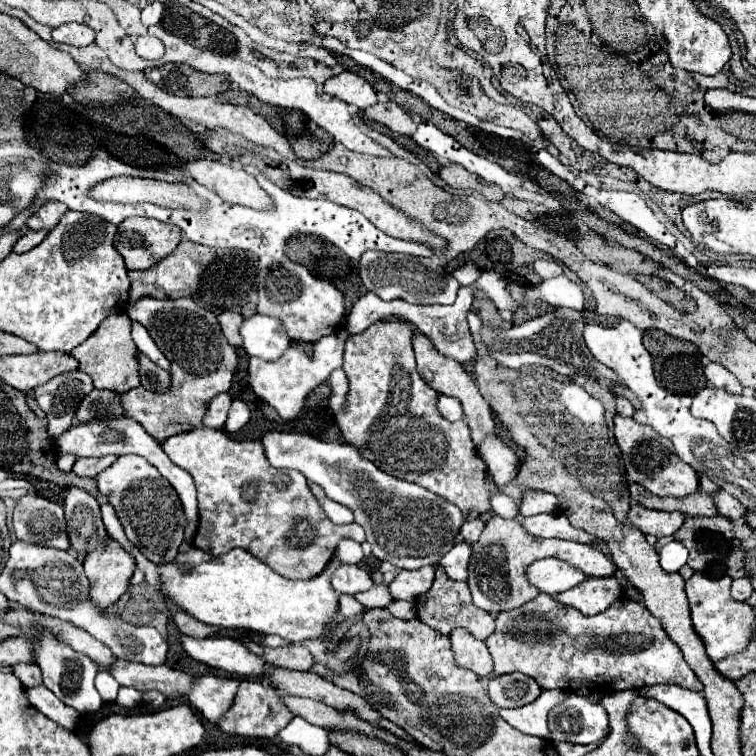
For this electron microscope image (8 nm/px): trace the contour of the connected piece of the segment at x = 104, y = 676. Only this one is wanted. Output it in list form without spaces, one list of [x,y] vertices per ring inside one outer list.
[[[101,671],[95,679],[97,691],[103,697],[103,701],[115,701],[117,691],[119,691],[119,683],[113,679],[113,675],[109,671]]]

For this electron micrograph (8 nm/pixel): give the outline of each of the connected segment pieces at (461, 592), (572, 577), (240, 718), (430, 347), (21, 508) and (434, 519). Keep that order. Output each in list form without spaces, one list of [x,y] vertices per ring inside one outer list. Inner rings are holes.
[[[437,567],[435,569],[435,581],[433,581],[431,589],[427,593],[423,593],[421,597],[417,597],[415,607],[417,607],[417,619],[423,621],[429,627],[441,631],[443,635],[449,635],[455,627],[463,627],[471,635],[475,635],[477,639],[487,639],[493,633],[493,629],[495,629],[493,617],[487,611],[477,609],[471,603],[471,593],[469,593],[467,583],[449,579],[447,573],[443,571],[443,567]]]
[[[539,559],[527,567],[527,579],[543,593],[555,597],[587,579],[583,571],[561,559]]]
[[[241,681],[239,691],[235,695],[233,705],[229,707],[229,711],[217,721],[217,725],[221,727],[221,731],[225,731],[227,735],[241,735],[241,737],[265,737],[271,739],[275,737],[283,725],[287,725],[287,721],[293,719],[291,713],[287,713],[287,709],[283,709],[283,703],[279,701],[279,697],[275,697],[275,693],[279,693],[277,689],[261,683],[261,681]]]
[[[415,331],[413,333],[413,351],[415,351],[415,357],[417,357],[417,371],[419,375],[423,377],[423,381],[433,387],[437,393],[441,395],[449,395],[449,397],[457,397],[463,405],[463,411],[465,411],[465,421],[467,425],[471,427],[471,435],[473,435],[473,443],[481,443],[483,437],[487,433],[493,433],[495,431],[495,421],[491,417],[491,407],[487,405],[487,401],[481,397],[475,381],[469,377],[469,373],[463,369],[461,363],[457,363],[455,359],[451,357],[445,357],[441,355],[435,345],[431,343],[429,337],[425,337],[423,333]]]
[[[21,497],[13,511],[13,529],[17,539],[21,541],[41,547],[55,547],[63,551],[71,549],[63,507],[45,497]]]
[[[279,431],[265,433],[261,443],[265,457],[273,467],[301,471],[307,481],[321,485],[333,501],[349,507],[355,515],[355,523],[365,529],[367,541],[377,559],[389,561],[399,569],[419,569],[435,565],[455,545],[463,525],[463,513],[459,507],[417,483],[401,481],[383,473],[371,461],[361,459],[353,445],[325,443],[303,433]]]

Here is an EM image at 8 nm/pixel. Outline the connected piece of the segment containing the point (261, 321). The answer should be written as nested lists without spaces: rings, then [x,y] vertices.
[[[259,313],[243,321],[241,337],[243,349],[249,355],[265,361],[277,361],[291,343],[281,321]]]

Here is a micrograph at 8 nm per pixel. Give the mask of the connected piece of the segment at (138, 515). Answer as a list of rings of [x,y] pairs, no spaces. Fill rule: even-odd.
[[[121,455],[97,477],[97,487],[115,507],[127,539],[155,565],[175,561],[177,549],[185,537],[185,513],[177,491],[169,481],[139,455]]]

